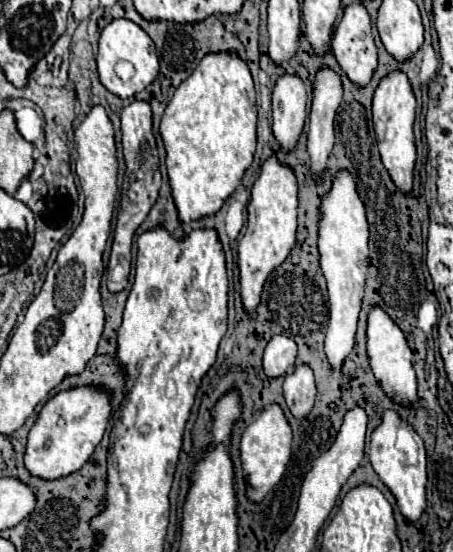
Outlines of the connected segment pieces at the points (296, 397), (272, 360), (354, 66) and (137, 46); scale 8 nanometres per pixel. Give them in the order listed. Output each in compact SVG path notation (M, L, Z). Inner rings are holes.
M296 366L284 380L284 398L294 418L306 418L314 406L314 374L308 366Z
M274 336L264 350L264 372L268 378L278 378L294 368L296 342L288 336Z
M360 2L344 8L344 16L334 30L332 50L334 50L334 56L340 64L340 68L346 72L346 76L350 78L352 84L356 84L358 88L364 88L372 80L372 76L378 68L378 56L376 56L376 44L372 38L372 20Z
M118 18L112 20L100 34L100 50L98 50L98 74L100 74L100 82L104 84L104 88L112 94L116 94L122 100L130 100L134 98L134 94L142 92L146 86L150 86L154 82L154 78L158 76L158 58L156 58L156 50L154 50L154 42L150 40L150 36L136 26L134 22L126 20L126 18ZM120 62L128 62L134 68L134 74L128 80L122 80L120 74L116 72L116 66Z

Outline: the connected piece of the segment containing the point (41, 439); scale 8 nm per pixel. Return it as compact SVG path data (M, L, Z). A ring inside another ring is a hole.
M84 386L84 388L76 388L76 390L70 390L70 392L56 394L50 402L46 402L46 406L42 408L36 424L28 432L28 444L26 444L26 456L24 456L26 470L32 476L48 478L48 480L64 478L64 474L74 474L76 470L80 470L80 466L84 466L84 462L88 462L94 448L102 440L102 434L104 434L106 422L108 422L108 414L110 414L110 400L98 388Z

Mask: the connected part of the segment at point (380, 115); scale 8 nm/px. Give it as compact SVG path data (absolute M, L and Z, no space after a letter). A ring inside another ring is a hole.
M402 72L388 74L374 92L372 114L374 114L374 130L376 130L380 158L392 182L402 194L410 194L414 184L414 166L416 166L416 144L414 144L414 130L412 130L414 112L416 112L416 100L406 74Z

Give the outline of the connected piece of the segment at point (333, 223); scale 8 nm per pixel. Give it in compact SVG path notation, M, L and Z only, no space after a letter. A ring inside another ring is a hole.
M338 172L328 198L322 204L322 220L318 230L320 248L320 268L328 282L330 294L330 320L324 338L324 352L328 366L340 370L344 360L354 350L356 322L360 314L360 304L364 296L364 276L368 268L368 222L362 200L356 194L354 178L350 172Z

